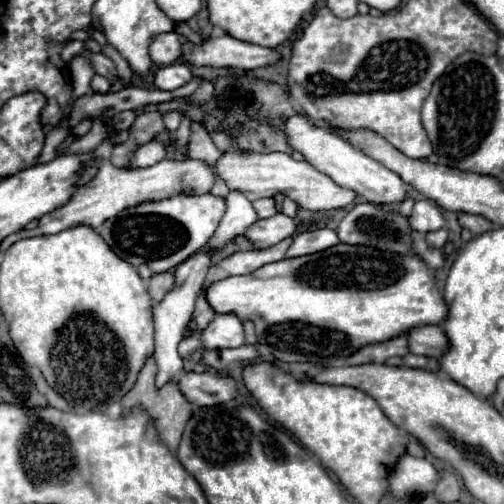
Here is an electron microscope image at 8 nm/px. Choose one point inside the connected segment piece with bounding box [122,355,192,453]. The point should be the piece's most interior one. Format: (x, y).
(167, 405)

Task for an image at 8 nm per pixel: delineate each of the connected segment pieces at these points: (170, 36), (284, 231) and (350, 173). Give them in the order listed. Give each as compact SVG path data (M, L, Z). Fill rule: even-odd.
M162 33L150 45L150 59L158 65L172 65L182 55L178 33Z
M276 213L268 219L258 219L244 235L258 247L266 249L280 243L286 237L296 235L306 223L298 221L296 217L286 217L284 213Z
M294 115L286 119L284 131L288 133L288 143L294 151L300 151L310 165L328 175L340 187L348 187L356 191L356 195L364 197L368 203L402 203L406 199L406 183L394 171L386 169L382 163L364 155L360 149L352 147L342 137L334 135L328 127L318 127L306 115Z

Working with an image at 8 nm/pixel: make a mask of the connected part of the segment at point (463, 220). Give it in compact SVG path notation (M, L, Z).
M458 213L458 223L460 223L464 229L470 229L474 235L480 235L480 233L484 233L484 231L494 229L492 221L488 221L488 219L486 219L486 217L482 217L482 215Z

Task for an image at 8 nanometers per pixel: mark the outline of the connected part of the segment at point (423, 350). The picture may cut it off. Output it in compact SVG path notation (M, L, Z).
M426 325L408 333L410 353L440 359L448 349L448 337L440 325Z

